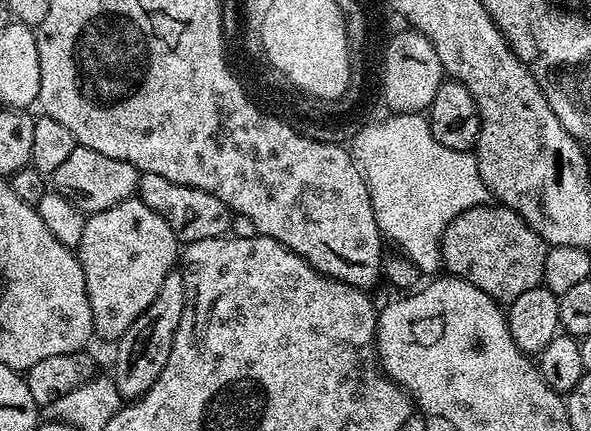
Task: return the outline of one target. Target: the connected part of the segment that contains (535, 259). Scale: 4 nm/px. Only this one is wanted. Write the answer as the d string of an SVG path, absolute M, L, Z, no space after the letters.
M499 203L493 206L493 209L471 209L450 222L440 240L440 260L449 274L474 283L474 287L486 291L486 295L490 295L496 301L511 303L518 299L518 295L541 288L549 246L545 245L541 237L513 209L507 209Z

